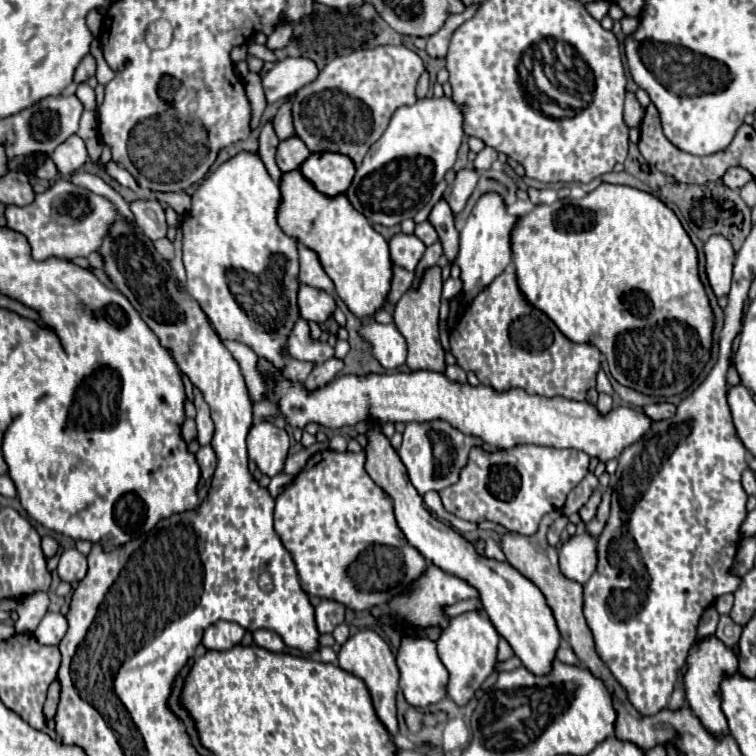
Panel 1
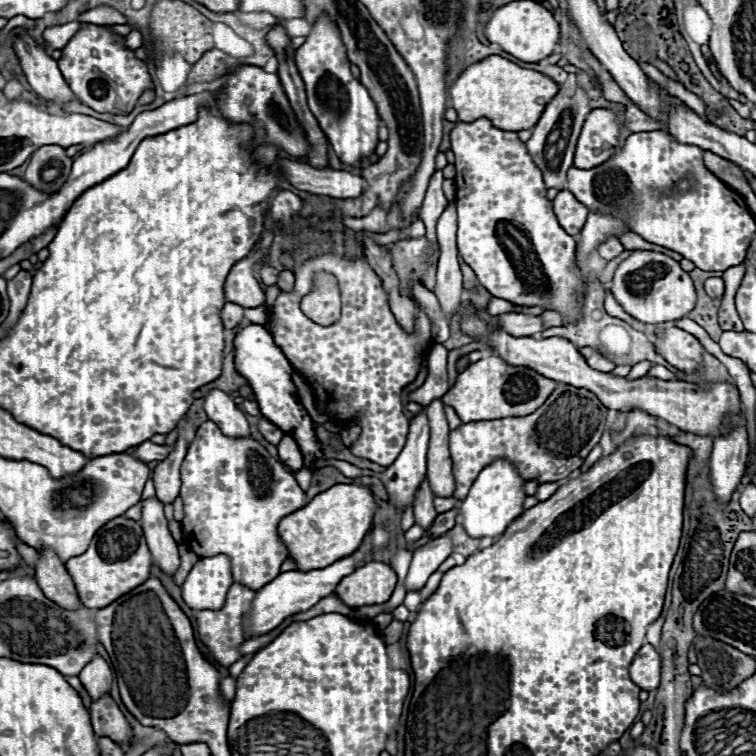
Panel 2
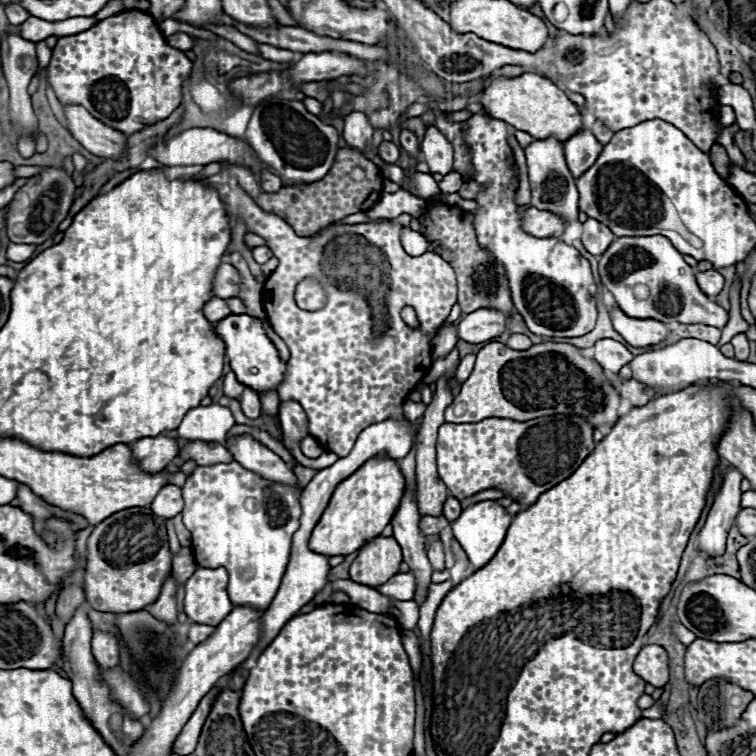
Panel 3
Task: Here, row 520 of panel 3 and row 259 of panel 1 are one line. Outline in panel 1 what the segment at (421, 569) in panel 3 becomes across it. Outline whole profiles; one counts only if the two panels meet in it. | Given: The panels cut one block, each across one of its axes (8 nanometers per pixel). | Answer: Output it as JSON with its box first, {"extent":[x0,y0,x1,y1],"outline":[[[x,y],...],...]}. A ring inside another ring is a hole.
{"extent":[390,234,426,270],"outline":[[[396,234],[390,240],[390,258],[396,266],[402,266],[406,270],[414,270],[416,264],[420,262],[426,246],[412,234]]]}

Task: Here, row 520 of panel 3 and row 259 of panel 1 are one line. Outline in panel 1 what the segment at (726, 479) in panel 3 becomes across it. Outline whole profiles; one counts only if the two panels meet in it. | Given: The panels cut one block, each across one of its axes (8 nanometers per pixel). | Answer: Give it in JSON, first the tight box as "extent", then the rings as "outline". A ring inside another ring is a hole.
{"extent":[704,236,734,298],"outline":[[[712,236],[704,244],[706,254],[706,276],[712,286],[712,292],[716,298],[722,298],[728,294],[730,280],[732,280],[732,268],[734,268],[734,248],[724,236]]]}

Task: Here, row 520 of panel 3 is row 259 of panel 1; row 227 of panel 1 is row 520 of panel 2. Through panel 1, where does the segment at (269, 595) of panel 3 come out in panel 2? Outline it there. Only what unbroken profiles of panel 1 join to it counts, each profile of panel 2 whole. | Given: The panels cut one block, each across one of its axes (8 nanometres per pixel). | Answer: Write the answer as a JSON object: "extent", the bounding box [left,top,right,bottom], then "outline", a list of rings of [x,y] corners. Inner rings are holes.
{"extent":[180,420,306,590],"outline":[[[206,420],[198,430],[196,438],[192,440],[188,454],[180,468],[182,474],[182,502],[184,502],[184,520],[182,532],[186,544],[200,556],[208,558],[212,554],[228,554],[232,558],[232,572],[234,580],[242,582],[250,590],[260,590],[272,578],[280,574],[282,562],[288,558],[286,546],[280,542],[276,528],[278,522],[292,514],[294,510],[306,506],[306,494],[296,484],[292,472],[288,472],[270,452],[252,436],[232,438],[220,432],[220,428]]]}

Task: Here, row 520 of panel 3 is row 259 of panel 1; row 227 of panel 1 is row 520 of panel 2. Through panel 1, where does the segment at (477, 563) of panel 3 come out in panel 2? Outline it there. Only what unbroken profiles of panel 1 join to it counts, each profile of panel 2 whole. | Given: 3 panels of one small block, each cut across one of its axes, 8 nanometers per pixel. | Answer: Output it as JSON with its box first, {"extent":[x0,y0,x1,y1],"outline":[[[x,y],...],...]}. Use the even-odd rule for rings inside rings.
{"extent":[460,458,526,538],"outline":[[[498,458],[488,464],[478,478],[474,480],[468,496],[460,502],[460,510],[464,512],[464,528],[472,538],[498,536],[502,534],[512,520],[516,520],[524,512],[524,484],[526,480],[518,474],[516,466],[510,460]]]}

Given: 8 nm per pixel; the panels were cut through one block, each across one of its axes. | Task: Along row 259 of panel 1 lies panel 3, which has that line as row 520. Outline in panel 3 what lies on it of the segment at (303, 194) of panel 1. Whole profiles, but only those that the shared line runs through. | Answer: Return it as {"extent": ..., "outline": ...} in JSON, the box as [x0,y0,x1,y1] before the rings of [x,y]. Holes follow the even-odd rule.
{"extent":[308,458,404,556],"outline":[[[372,458],[344,482],[340,482],[320,518],[314,526],[308,546],[310,550],[324,556],[348,556],[360,550],[368,540],[380,536],[380,532],[390,524],[396,506],[400,504],[404,492],[404,476],[394,460]]]}

